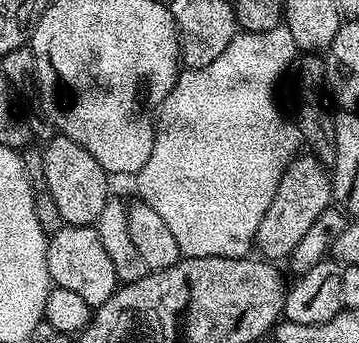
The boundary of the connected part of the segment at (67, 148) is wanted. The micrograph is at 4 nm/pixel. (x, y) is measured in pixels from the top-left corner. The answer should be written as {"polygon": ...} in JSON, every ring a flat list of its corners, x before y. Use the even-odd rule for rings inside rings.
{"polygon":[[55,135,44,145,47,146,42,146,41,149,41,168,45,192,56,203,63,224,94,226,97,215,101,215,109,199,107,193,109,175,101,167,101,163,97,163,97,159,93,159,93,155,85,151,85,147,73,143,73,139]]}

